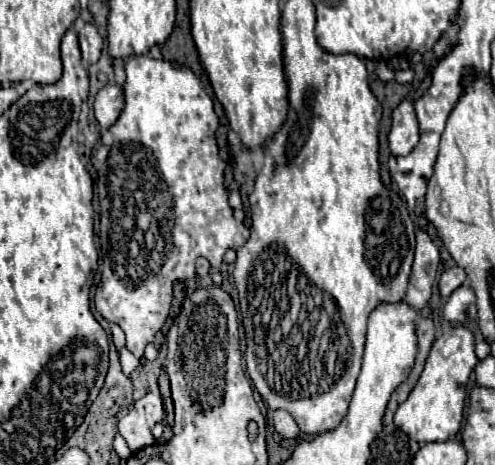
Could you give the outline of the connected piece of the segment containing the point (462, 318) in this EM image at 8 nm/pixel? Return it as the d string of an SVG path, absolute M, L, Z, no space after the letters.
M461 284L447 300L443 308L443 316L449 322L471 322L477 318L477 304L475 304L475 292L469 288L469 284Z

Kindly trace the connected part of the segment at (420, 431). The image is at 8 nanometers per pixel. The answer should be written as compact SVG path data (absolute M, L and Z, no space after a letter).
M457 326L449 334L439 336L433 342L433 348L427 356L419 382L411 390L409 398L395 412L395 426L401 428L419 444L445 442L457 436L463 422L467 384L477 364L479 364L479 358L475 354L475 338L467 328Z

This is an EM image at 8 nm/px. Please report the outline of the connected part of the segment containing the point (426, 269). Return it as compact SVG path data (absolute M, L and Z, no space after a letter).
M419 230L413 272L411 272L409 288L407 288L407 296L405 296L405 302L411 308L417 308L417 312L421 312L431 298L437 268L439 268L439 250L431 242L427 232Z

